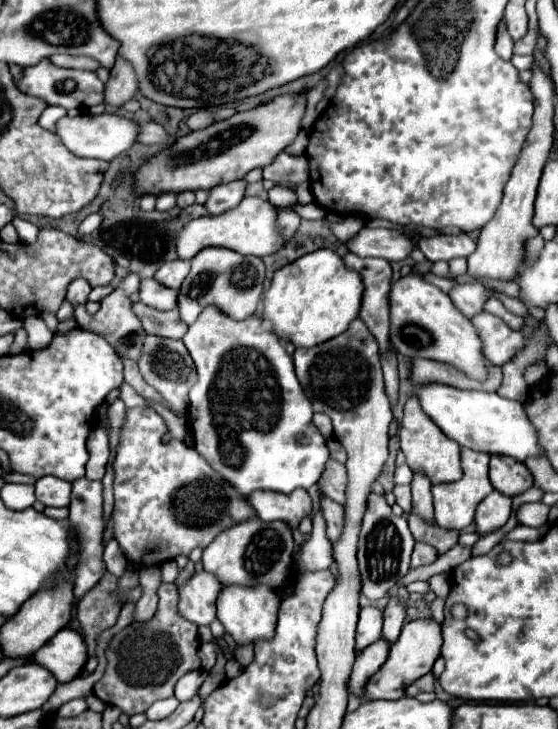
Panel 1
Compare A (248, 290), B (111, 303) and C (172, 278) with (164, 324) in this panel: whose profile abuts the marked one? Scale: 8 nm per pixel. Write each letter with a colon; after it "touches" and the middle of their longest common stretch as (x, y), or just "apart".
A: touches (180, 317)
B: touches (138, 319)
C: apart

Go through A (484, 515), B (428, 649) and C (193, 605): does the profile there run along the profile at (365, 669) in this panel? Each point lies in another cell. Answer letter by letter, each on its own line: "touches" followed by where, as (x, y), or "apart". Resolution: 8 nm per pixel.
A: apart
B: touches (376, 671)
C: apart

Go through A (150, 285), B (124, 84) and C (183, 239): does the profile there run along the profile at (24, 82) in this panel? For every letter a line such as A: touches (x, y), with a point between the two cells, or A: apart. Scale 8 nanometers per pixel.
A: apart
B: touches (104, 92)
C: apart

